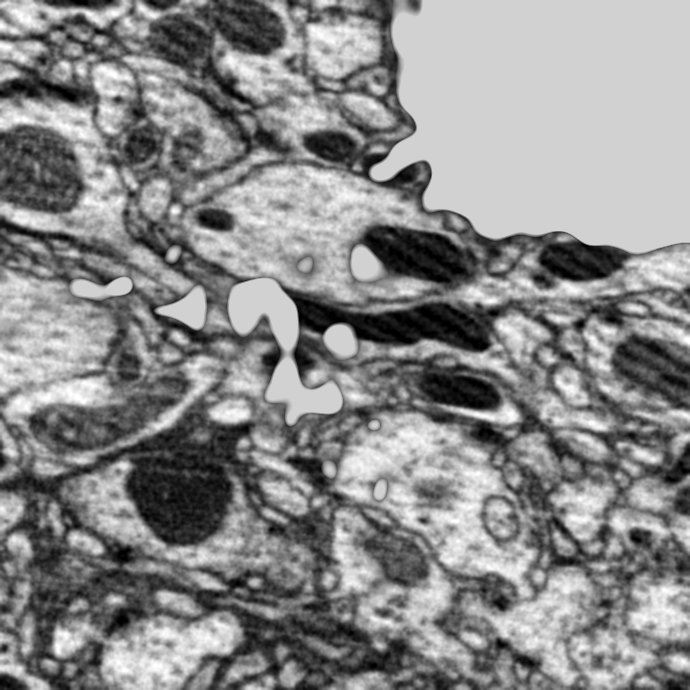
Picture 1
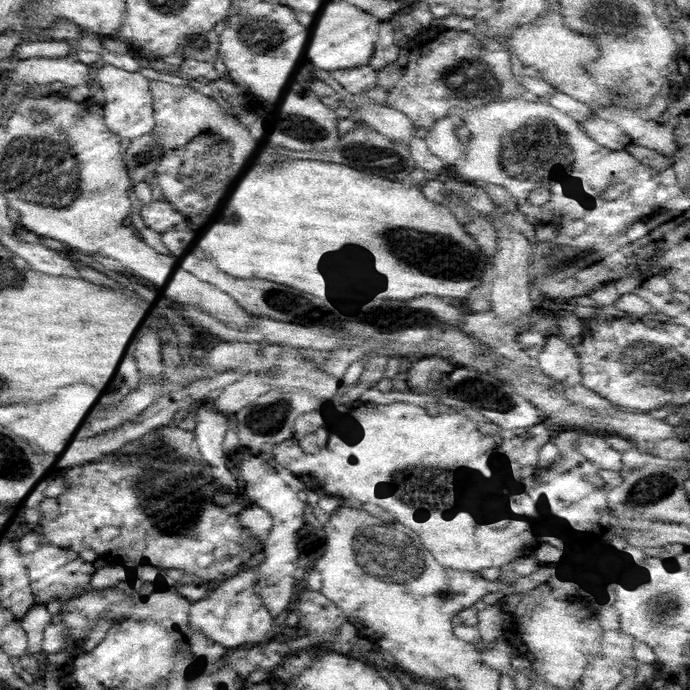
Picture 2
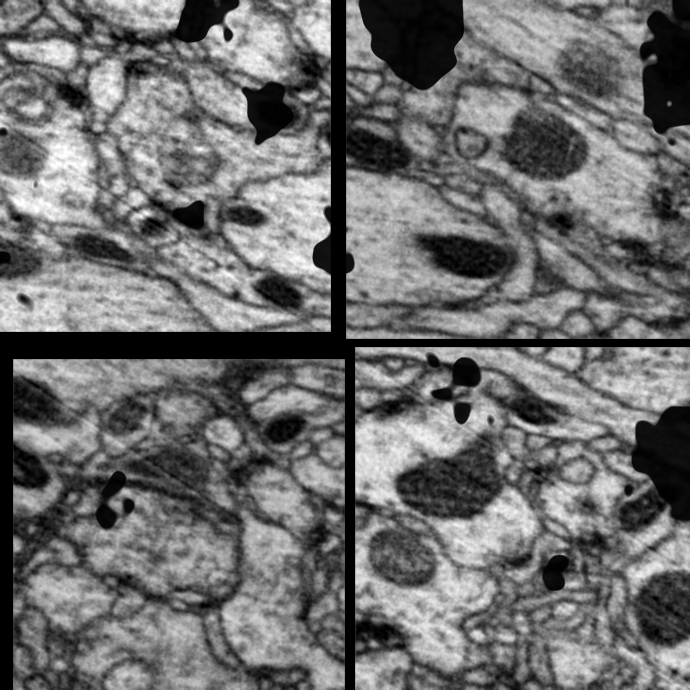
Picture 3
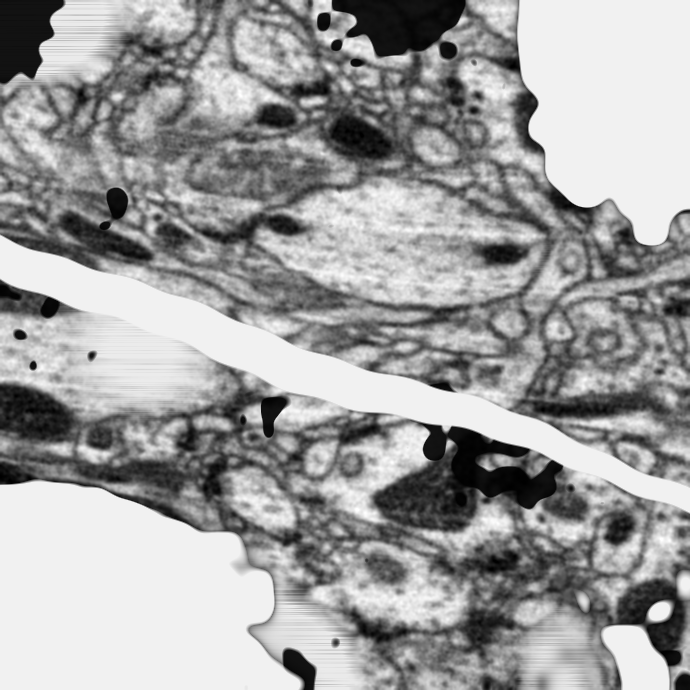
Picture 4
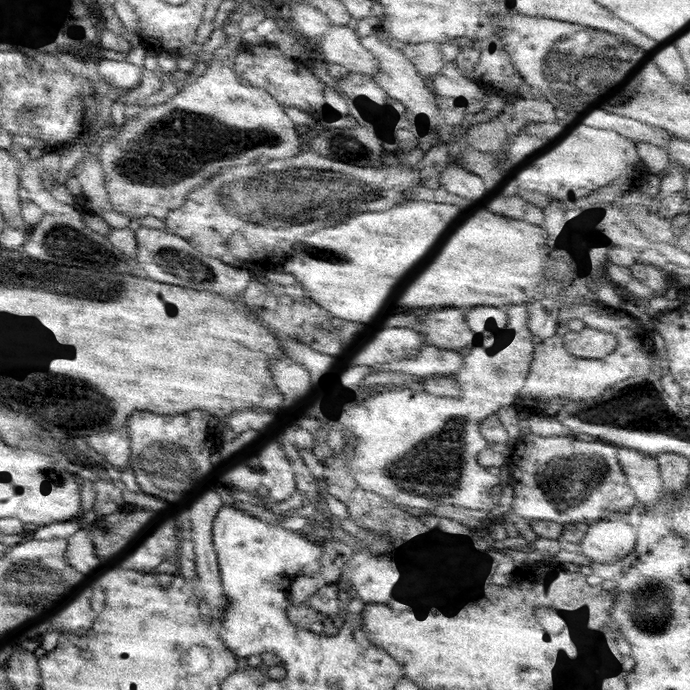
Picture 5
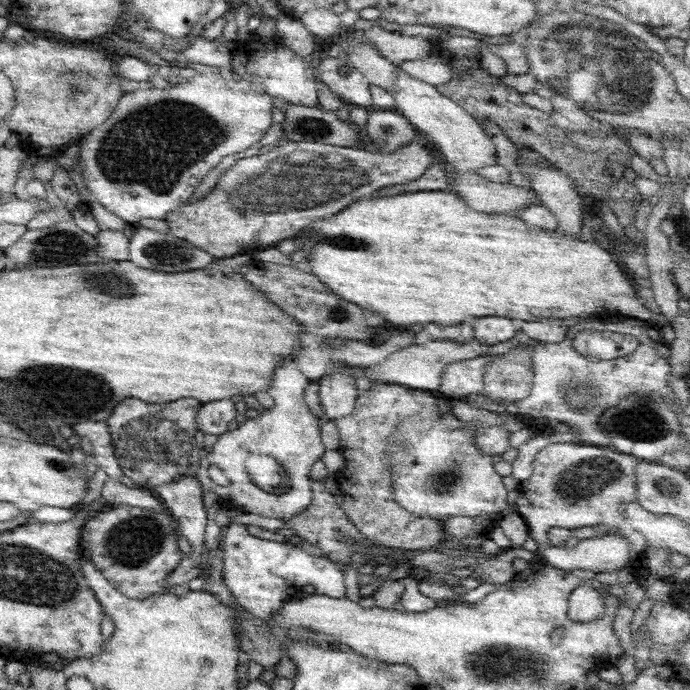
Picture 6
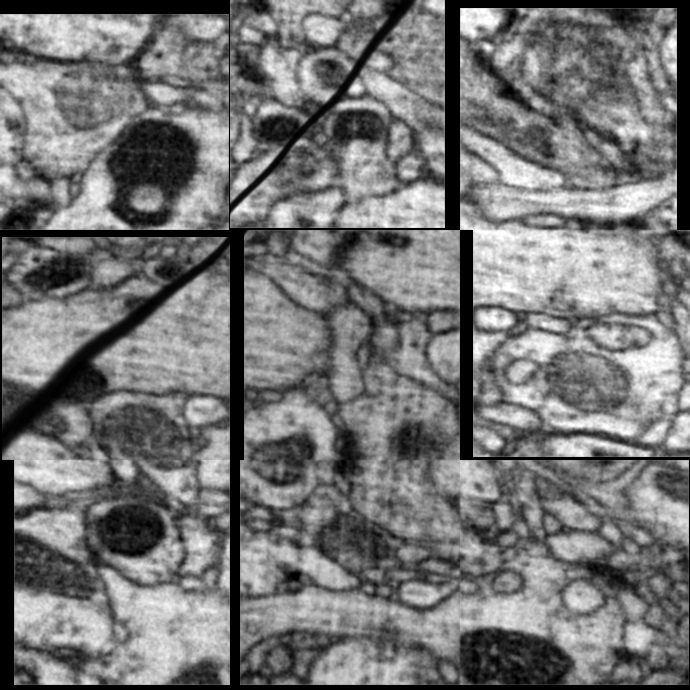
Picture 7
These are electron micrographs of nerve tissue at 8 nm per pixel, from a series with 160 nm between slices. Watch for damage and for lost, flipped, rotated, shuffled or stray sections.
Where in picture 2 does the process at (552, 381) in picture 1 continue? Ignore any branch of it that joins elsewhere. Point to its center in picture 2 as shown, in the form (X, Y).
(558, 361)

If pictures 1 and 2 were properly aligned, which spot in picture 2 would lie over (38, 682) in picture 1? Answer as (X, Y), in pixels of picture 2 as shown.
(30, 677)

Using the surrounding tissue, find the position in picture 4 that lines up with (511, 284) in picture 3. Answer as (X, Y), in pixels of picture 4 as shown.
(515, 280)

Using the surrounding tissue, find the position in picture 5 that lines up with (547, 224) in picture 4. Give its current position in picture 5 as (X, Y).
(531, 229)

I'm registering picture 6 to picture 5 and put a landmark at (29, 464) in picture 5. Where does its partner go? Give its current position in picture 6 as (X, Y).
(19, 453)

